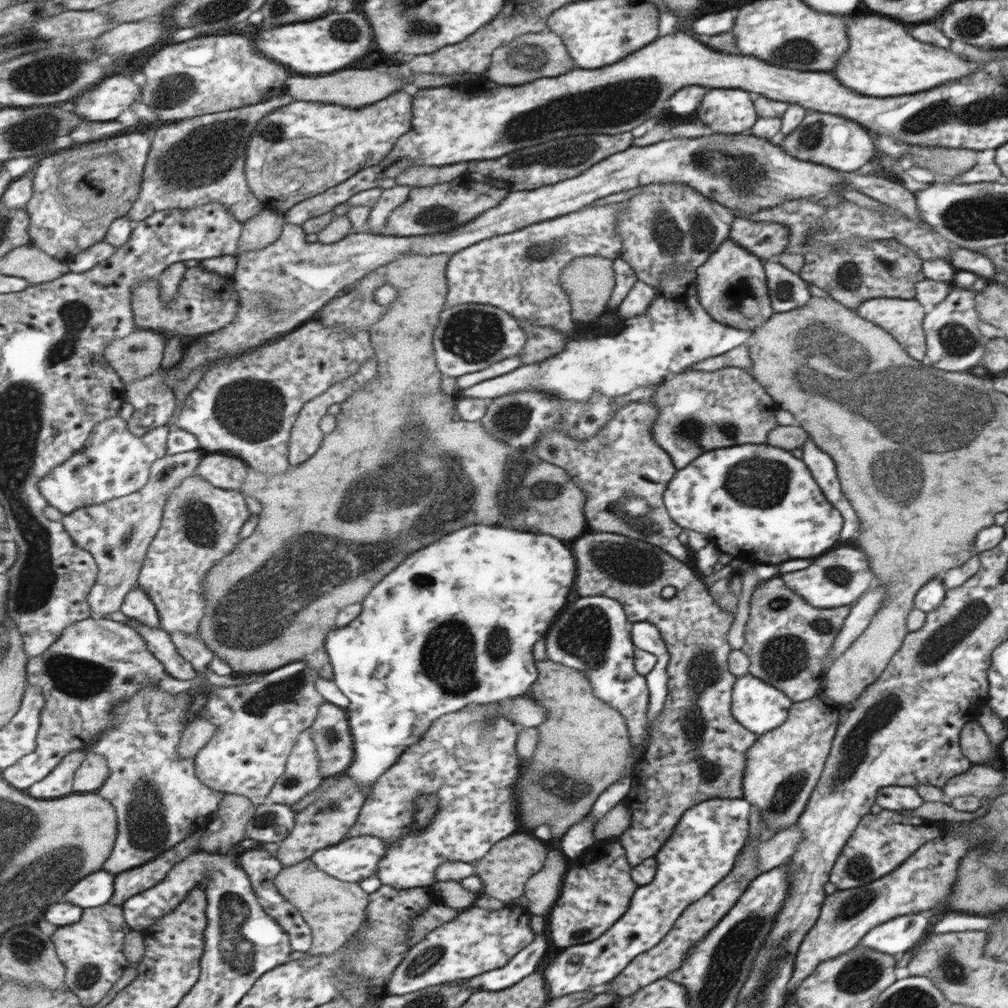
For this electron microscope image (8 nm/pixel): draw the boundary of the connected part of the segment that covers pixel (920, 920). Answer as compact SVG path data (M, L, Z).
M922 912L892 918L868 933L862 945L888 956L904 954L924 937L930 917L930 913Z

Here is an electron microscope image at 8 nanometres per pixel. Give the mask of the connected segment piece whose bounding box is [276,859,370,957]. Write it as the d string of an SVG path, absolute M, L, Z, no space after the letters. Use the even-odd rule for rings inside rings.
M307 859L291 867L284 867L282 872L277 876L276 882L281 893L302 911L304 918L308 921L308 925L313 929L315 942L313 948L310 949L310 955L321 957L338 953L338 950L346 947L351 942L356 932L366 922L370 894L359 883L346 882L328 874L313 859Z

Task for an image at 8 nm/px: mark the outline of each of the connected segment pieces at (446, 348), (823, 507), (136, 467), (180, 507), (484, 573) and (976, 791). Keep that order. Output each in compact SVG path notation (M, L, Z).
M482 303L448 307L433 334L436 362L446 377L454 378L484 370L495 362L518 355L527 341L519 327L519 319L501 308Z
M730 446L730 448L720 448L712 452L704 453L696 458L691 465L684 469L678 469L675 478L672 478L670 489L664 494L664 502L671 514L672 520L682 526L687 531L696 531L703 534L710 543L716 545L722 553L736 554L736 559L744 558L744 562L762 562L762 564L776 564L776 562L800 562L800 558L812 558L820 556L822 550L830 550L838 540L841 540L840 530L842 530L842 516L840 512L828 502L824 496L822 488L814 481L810 469L806 467L803 460L794 458L791 451L782 450L782 447L766 446Z
M121 415L96 426L86 449L43 480L41 490L48 502L64 514L131 495L151 482L154 464L168 455L170 427L159 424L144 436L137 436Z
M197 474L172 492L163 526L149 548L139 581L159 607L162 628L171 634L184 631L202 639L200 628L207 616L208 574L240 546L243 528L252 516L246 494L217 488Z
M482 524L468 526L464 530L456 530L456 534L448 534L448 538L440 538L440 542L434 542L432 546L425 546L418 551L418 554L410 554L398 568L383 578L383 581L372 590L371 594L368 594L364 602L361 602L361 613L352 620L352 624L341 629L337 628L328 636L326 643L335 665L335 681L344 694L351 698L348 712L354 735L355 758L347 772L364 790L366 796L378 777L386 772L409 746L415 745L420 740L420 736L430 728L432 721L440 718L442 714L458 712L466 704L486 704L486 702L498 702L504 698L515 699L530 692L531 686L538 680L540 671L533 655L534 645L546 634L556 614L564 608L568 592L574 586L574 576L576 576L576 560L570 548L554 536L530 534L530 532L518 532L510 528L494 528L494 526L482 526Z
M972 764L966 773L959 774L941 787L943 794L946 795L944 802L950 805L954 798L966 795L988 797L1003 786L1004 779L1004 769L998 771L992 766Z

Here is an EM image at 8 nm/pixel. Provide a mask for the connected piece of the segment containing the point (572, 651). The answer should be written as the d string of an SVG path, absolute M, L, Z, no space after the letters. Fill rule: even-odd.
M606 595L582 597L566 606L566 610L560 614L560 618L548 631L546 644L549 660L583 671L592 682L594 693L608 703L608 706L615 707L623 715L630 730L631 742L635 743L635 753L632 753L631 756L636 757L637 762L645 750L643 742L647 737L650 687L647 685L647 678L635 669L634 652L636 648L631 638L629 625L630 620L627 618L626 610L618 600Z

